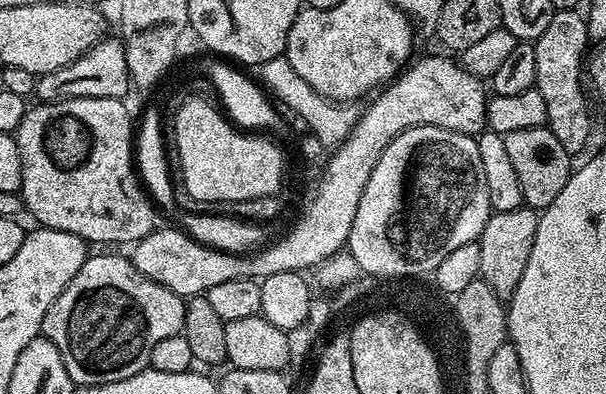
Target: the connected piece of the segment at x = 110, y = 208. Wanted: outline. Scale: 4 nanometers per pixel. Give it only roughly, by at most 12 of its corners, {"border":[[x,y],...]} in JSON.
{"border":[[122,99],[20,121],[34,223],[94,243],[155,230]]}

